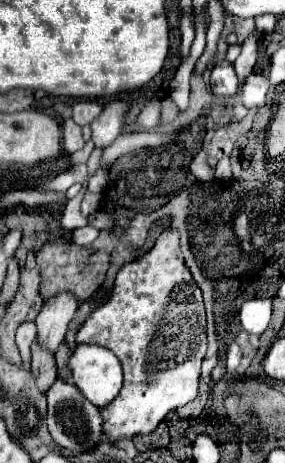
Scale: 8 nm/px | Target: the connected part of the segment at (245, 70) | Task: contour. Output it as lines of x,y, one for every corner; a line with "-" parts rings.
258,32
250,34
250,36
244,40
242,54
240,54
238,60
234,62
236,74
238,74
238,78
242,78
242,80
246,80
246,78
252,74
252,70
254,70
254,64
256,64
256,58
258,58
256,42
258,42

